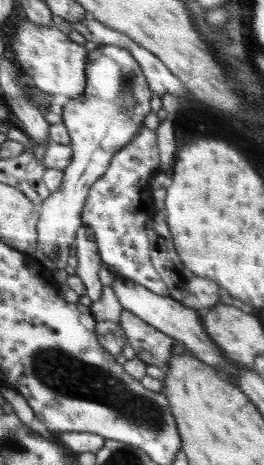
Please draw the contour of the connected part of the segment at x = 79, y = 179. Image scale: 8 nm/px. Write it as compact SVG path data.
M101 45L88 55L88 84L82 97L70 99L63 112L63 123L68 128L74 149L74 162L65 171L63 185L51 193L40 206L39 244L36 257L49 269L68 268L72 246L83 228L83 212L91 190L107 175L115 157L128 143L143 134L148 116L152 114L154 92L139 60L120 45Z

